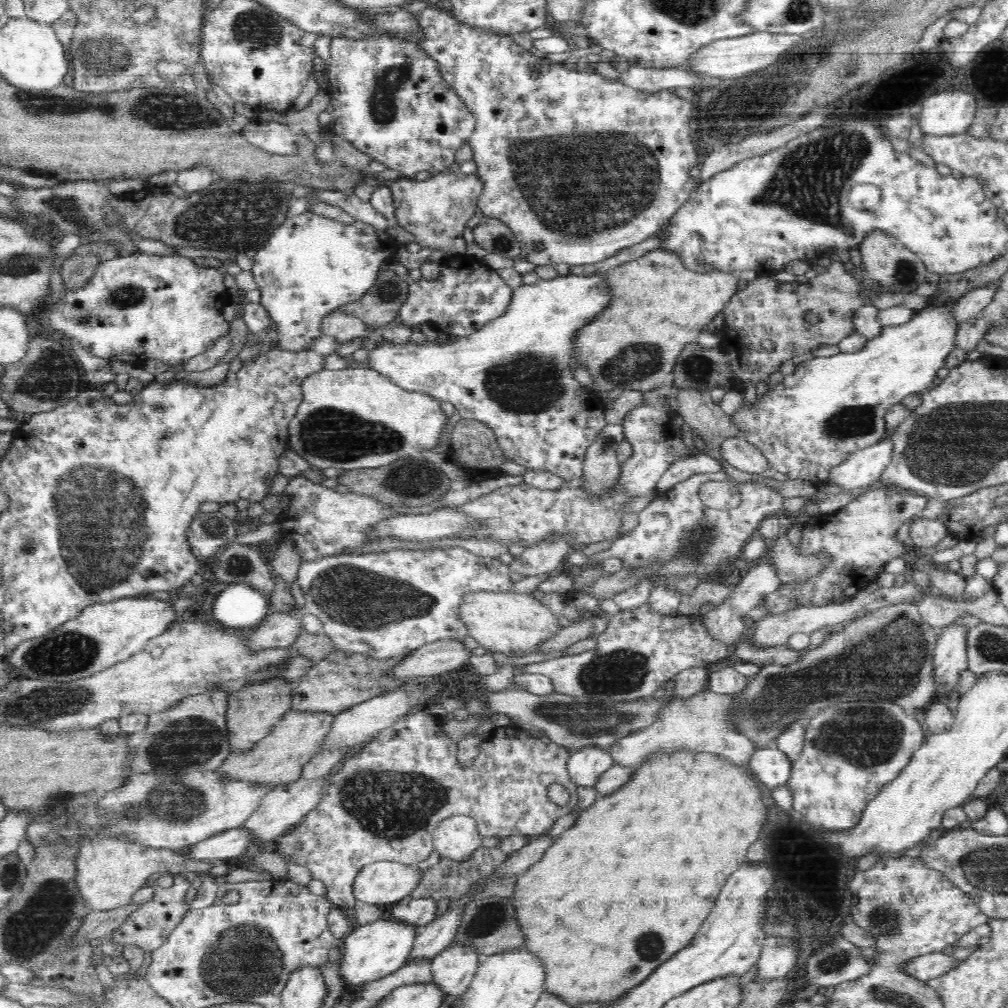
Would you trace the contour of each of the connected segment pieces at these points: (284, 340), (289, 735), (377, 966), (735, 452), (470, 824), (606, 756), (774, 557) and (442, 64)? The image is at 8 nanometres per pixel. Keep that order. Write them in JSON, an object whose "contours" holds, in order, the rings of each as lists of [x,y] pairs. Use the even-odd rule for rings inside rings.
{"contours":[[[[310,210],[297,215],[289,214],[283,220],[256,252],[251,269],[258,292],[261,294],[259,304],[266,309],[275,325],[279,348],[292,352],[308,350],[311,342],[322,335],[321,320],[325,316],[339,310],[342,304],[362,298],[376,284],[380,266],[390,258],[388,248],[384,246],[384,240],[387,238],[386,231],[360,220],[344,224]]],[[[290,709],[268,736],[258,740],[250,752],[231,752],[216,771],[226,779],[236,779],[260,785],[275,786],[300,779],[302,768],[322,750],[322,744],[332,728],[334,715],[325,712],[296,711]]],[[[378,919],[376,922],[368,925],[354,925],[352,932],[342,940],[344,957],[340,962],[340,978],[342,978],[344,984],[347,982],[352,985],[357,985],[378,980],[383,976],[388,976],[396,972],[396,970],[402,968],[403,964],[408,960],[408,956],[410,956],[410,952],[412,952],[412,947],[414,947],[416,938],[417,928],[415,926],[409,926],[404,922],[397,922],[396,919]]],[[[732,436],[722,442],[722,459],[728,465],[751,474],[761,474],[768,469],[768,459],[740,436]]],[[[458,814],[442,820],[432,836],[435,851],[458,862],[468,860],[474,851],[481,848],[483,838],[473,818]]],[[[589,746],[570,752],[567,771],[576,786],[593,787],[600,776],[614,765],[609,749]]],[[[776,535],[770,542],[768,555],[764,558],[774,565],[776,574],[783,583],[800,582],[810,580],[812,576],[818,576],[822,568],[830,559],[824,553],[815,555],[802,555],[792,547],[787,537]]],[[[436,6],[426,7],[414,17],[423,28],[424,38],[413,41],[413,44],[419,44],[428,55],[438,61],[438,68],[444,80],[466,103],[475,118],[476,128],[469,138],[469,144],[473,150],[472,158],[477,166],[476,173],[480,176],[480,181],[484,182],[484,190],[480,193],[477,202],[478,211],[481,216],[497,218],[510,227],[514,233],[514,238],[521,246],[519,259],[533,262],[536,266],[548,266],[550,264],[554,267],[557,264],[578,266],[606,260],[606,258],[614,256],[616,252],[634,246],[642,240],[648,240],[650,236],[658,233],[660,228],[663,228],[664,224],[671,220],[676,211],[692,197],[701,185],[696,170],[705,155],[701,154],[700,147],[692,138],[692,128],[690,128],[692,124],[690,122],[694,118],[694,106],[690,102],[674,96],[672,91],[662,90],[646,93],[629,87],[619,79],[609,81],[602,75],[595,73],[593,68],[583,72],[568,70],[564,64],[549,62],[541,54],[524,50],[512,41],[510,35],[496,34],[471,27],[461,23],[450,12]],[[536,244],[539,244],[543,249],[534,251]]]]}

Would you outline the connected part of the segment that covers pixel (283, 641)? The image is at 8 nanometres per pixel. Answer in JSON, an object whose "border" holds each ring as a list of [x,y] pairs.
{"border":[[[297,608],[291,611],[269,612],[262,620],[262,626],[252,636],[246,638],[246,645],[252,651],[272,647],[290,647],[303,630],[304,613],[304,609]]]}

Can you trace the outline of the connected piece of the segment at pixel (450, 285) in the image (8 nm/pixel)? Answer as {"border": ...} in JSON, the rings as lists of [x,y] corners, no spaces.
{"border":[[[460,260],[456,266],[448,262],[448,266],[440,267],[440,272],[434,280],[420,279],[409,282],[409,294],[393,324],[429,323],[441,334],[454,334],[456,337],[466,337],[480,330],[487,322],[498,318],[510,304],[513,287],[508,286],[496,270],[471,261],[470,264]]]}

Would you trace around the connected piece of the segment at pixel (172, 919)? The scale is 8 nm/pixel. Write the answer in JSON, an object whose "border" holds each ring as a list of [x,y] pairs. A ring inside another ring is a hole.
{"border":[[[174,875],[174,882],[170,887],[161,887],[153,884],[154,896],[140,905],[109,938],[110,942],[124,946],[138,946],[144,952],[153,953],[170,937],[174,928],[181,922],[181,918],[190,911],[190,905],[185,901],[185,896],[191,884],[182,875]]]}

